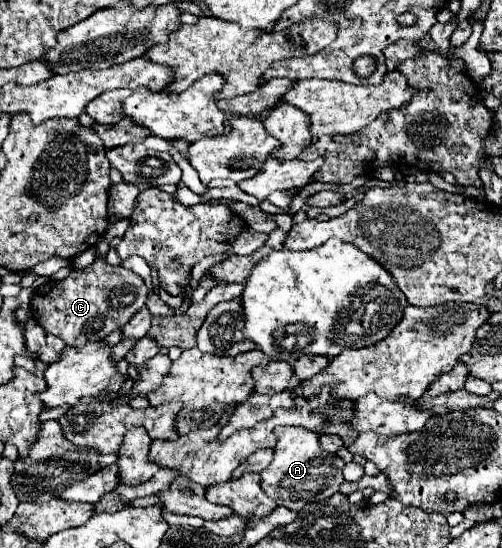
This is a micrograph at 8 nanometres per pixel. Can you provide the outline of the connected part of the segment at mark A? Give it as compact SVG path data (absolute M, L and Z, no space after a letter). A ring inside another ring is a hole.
M279 427L273 453L275 455L271 465L261 471L261 489L277 505L283 505L291 511L299 511L307 503L331 497L343 483L341 471L345 463L337 455L321 449L317 433L311 433L303 427Z

